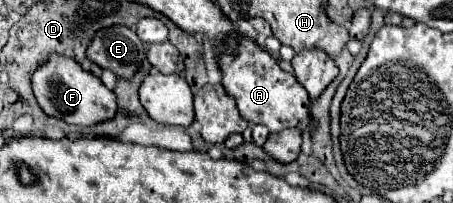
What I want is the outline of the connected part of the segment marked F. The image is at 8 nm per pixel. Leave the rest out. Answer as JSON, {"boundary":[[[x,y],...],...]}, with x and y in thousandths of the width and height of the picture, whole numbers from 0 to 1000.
{"boundary":[[[115,266],[102,315],[93,315],[71,384],[71,443],[84,483],[84,512],[93,542],[115,571],[146,591],[146,611],[168,621],[208,621],[234,591],[247,591],[260,552],[256,463],[238,443],[221,384],[212,384],[203,355],[181,345],[172,305],[159,286],[141,286],[132,266]]]}

